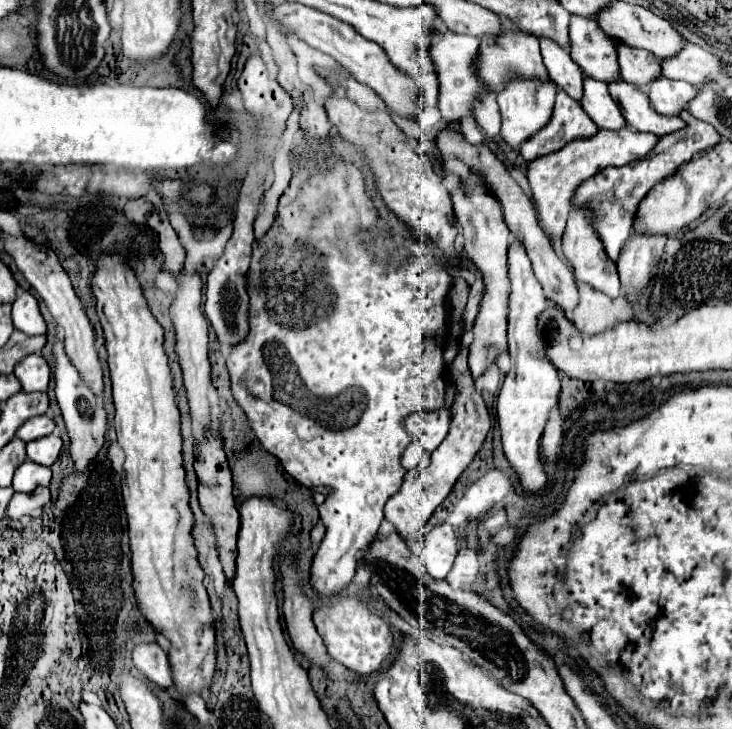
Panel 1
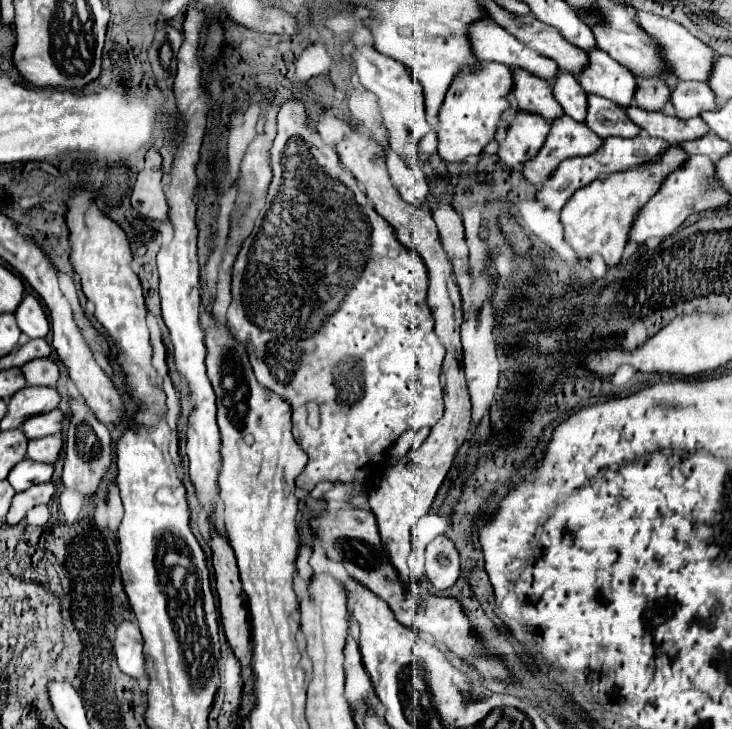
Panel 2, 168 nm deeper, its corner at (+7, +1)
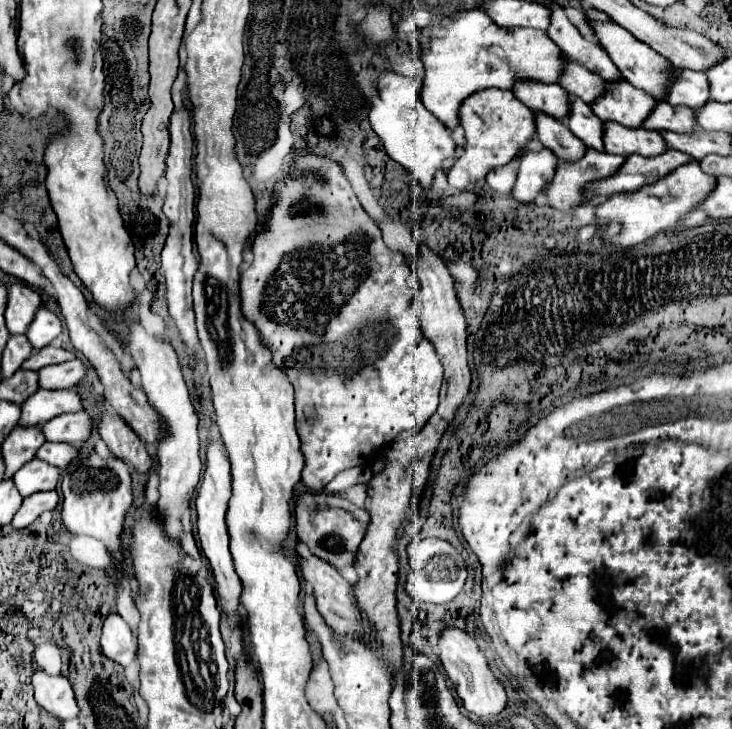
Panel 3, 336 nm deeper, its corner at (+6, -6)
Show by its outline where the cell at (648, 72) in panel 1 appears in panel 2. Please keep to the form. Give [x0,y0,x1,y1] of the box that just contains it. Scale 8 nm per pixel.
[634,76,670,110]

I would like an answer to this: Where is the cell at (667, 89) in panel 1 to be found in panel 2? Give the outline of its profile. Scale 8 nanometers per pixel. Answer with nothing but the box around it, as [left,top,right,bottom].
[670,82,716,118]

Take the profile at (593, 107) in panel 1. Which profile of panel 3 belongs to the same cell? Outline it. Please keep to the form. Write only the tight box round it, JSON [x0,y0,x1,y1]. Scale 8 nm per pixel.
[605,123,667,157]

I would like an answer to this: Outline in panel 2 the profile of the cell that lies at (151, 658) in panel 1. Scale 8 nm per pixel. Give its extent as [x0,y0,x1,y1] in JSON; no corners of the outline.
[114,622,148,682]

